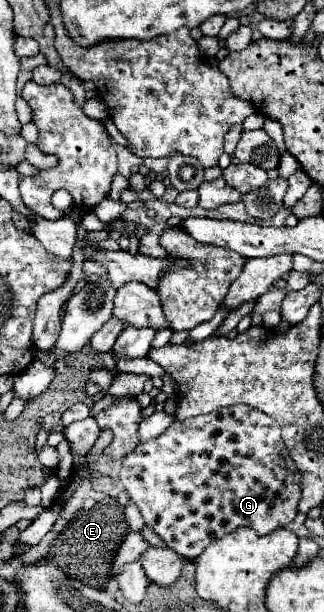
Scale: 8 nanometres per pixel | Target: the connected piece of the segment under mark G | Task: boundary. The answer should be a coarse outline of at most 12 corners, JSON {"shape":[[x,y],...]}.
{"shape":[[247,405],[173,421],[123,459],[185,559],[297,515],[301,473]]}

